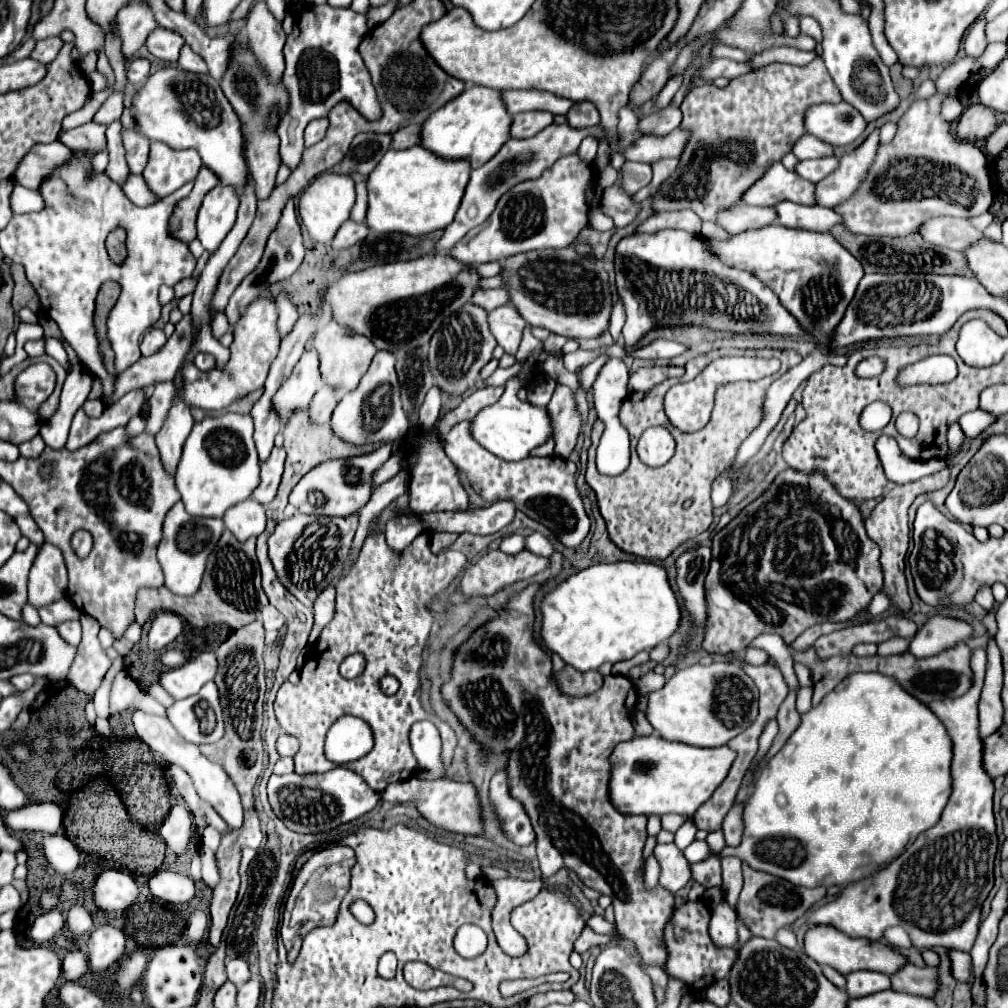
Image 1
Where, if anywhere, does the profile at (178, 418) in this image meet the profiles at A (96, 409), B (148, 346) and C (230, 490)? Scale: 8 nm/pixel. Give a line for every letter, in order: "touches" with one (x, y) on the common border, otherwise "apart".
A: apart
B: apart
C: touches (182, 448)

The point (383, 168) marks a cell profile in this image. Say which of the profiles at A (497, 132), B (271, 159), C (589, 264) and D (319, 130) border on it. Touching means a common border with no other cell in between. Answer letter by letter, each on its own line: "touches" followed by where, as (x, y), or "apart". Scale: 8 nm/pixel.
A: touches (445, 158)
B: apart
C: apart
D: apart

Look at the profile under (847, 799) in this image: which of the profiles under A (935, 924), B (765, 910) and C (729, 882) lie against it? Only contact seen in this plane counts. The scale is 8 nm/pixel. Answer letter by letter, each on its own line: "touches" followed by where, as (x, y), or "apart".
A: touches (943, 807)
B: touches (779, 876)
C: touches (733, 856)

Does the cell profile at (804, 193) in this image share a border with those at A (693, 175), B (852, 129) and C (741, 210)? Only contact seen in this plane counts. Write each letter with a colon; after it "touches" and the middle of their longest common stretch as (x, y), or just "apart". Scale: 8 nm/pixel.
A: touches (757, 179)
B: apart
C: touches (756, 205)

